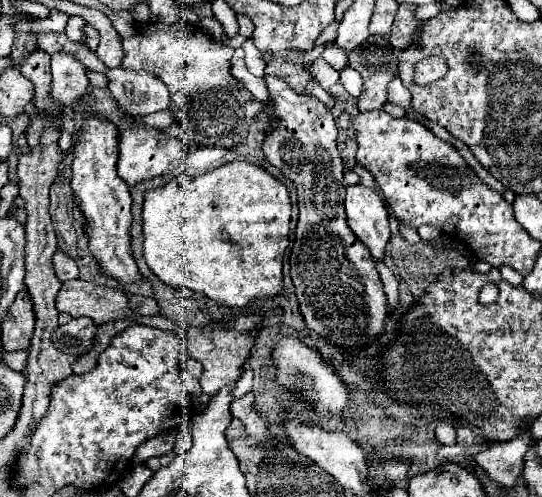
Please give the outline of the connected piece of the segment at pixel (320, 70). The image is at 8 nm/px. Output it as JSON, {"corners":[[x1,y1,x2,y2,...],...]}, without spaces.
{"corners":[[322,57,315,60,311,70,313,70,313,76,317,78,317,82,325,90,329,90,340,81,339,73,331,70,331,66]]}

